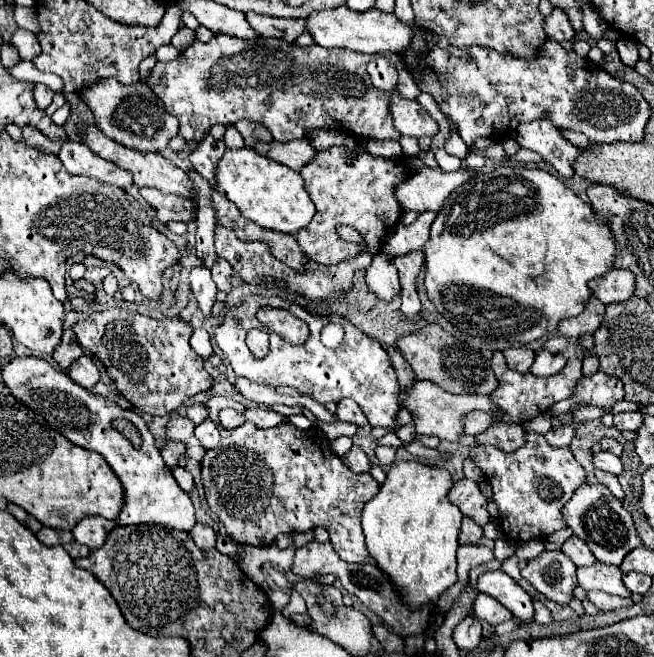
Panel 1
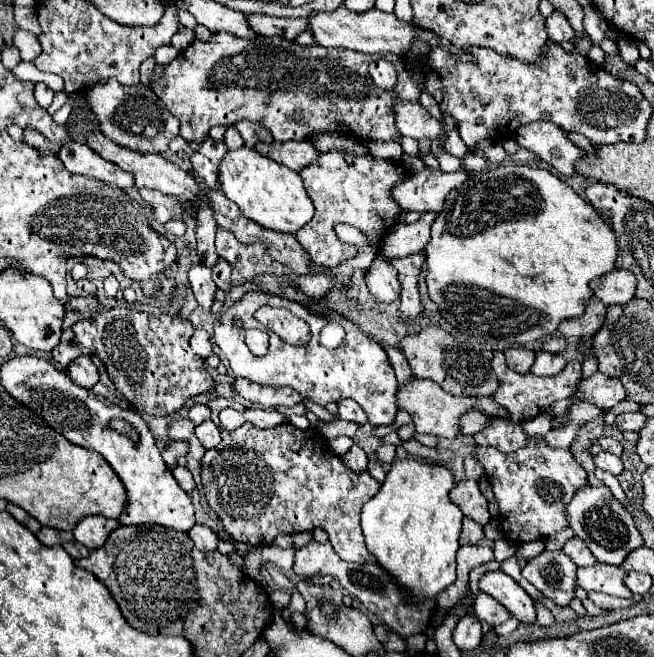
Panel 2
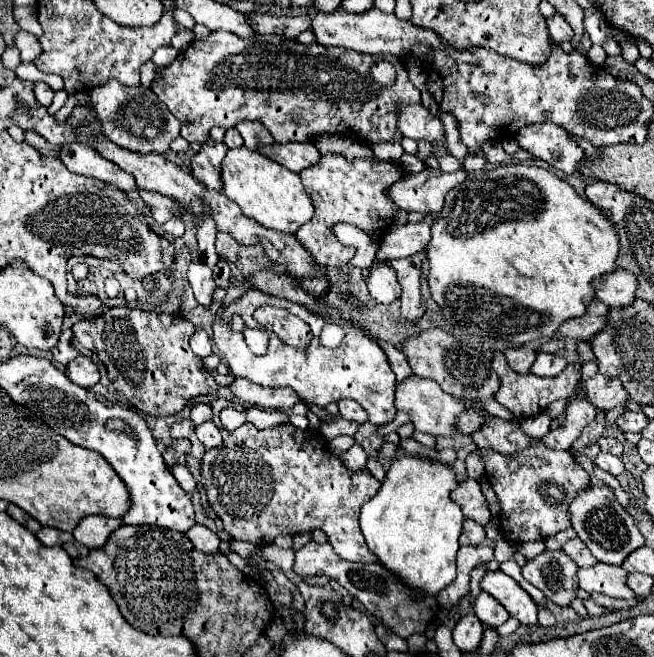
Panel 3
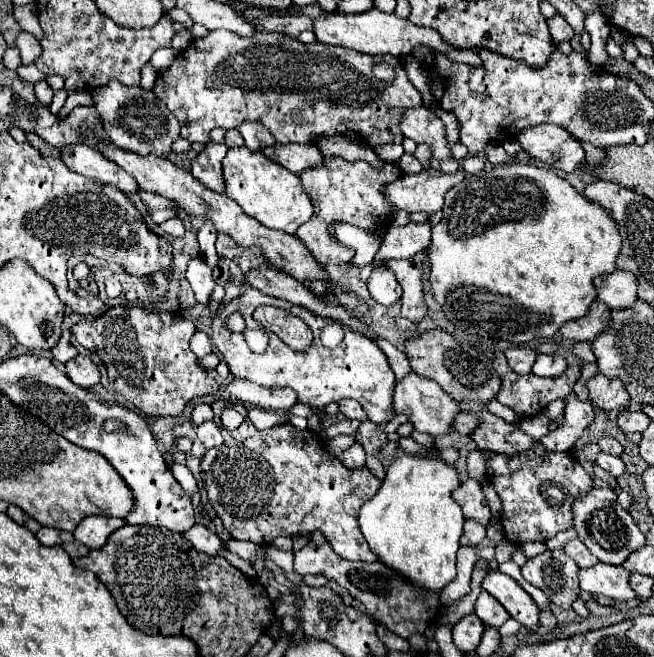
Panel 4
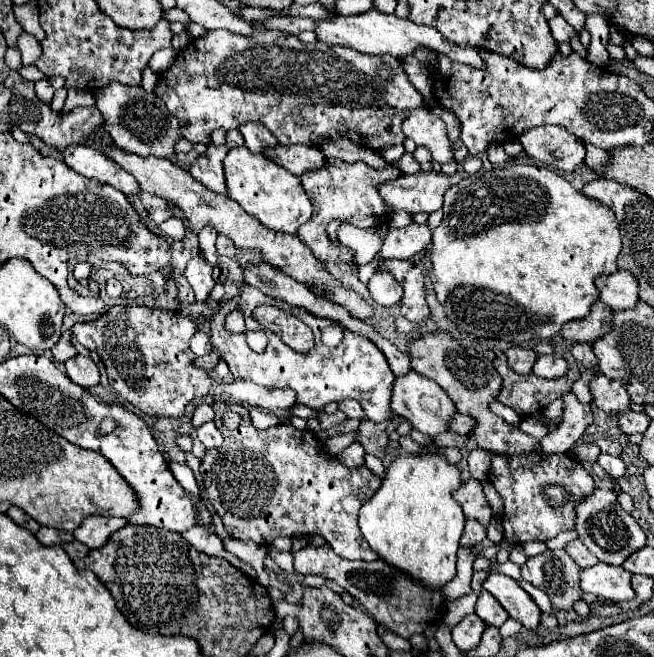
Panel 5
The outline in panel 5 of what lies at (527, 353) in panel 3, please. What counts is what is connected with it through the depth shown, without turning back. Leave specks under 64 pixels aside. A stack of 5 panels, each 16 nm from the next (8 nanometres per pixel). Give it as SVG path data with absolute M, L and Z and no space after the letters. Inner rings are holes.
M520 346L506 350L506 356L508 356L508 366L516 374L530 374L532 366L534 366L534 362L538 358L530 348L520 348Z

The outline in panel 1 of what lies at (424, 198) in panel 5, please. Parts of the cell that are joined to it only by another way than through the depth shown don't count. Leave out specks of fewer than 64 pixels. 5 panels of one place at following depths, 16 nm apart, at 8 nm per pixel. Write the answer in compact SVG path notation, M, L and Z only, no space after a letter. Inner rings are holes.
M424 168L422 172L412 174L408 180L400 182L394 188L394 196L402 210L414 212L440 212L448 192L464 184L472 176L470 170L456 170L456 172L442 172L440 168Z

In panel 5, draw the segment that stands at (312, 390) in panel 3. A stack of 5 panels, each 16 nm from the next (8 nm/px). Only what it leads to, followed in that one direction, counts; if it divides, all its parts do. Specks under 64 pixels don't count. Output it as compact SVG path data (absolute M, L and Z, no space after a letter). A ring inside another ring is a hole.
M244 284L242 292L238 296L234 296L228 302L220 304L220 310L216 314L212 314L210 318L210 340L212 346L216 348L218 356L230 366L232 376L238 380L250 380L258 386L264 388L292 388L296 392L296 404L304 404L312 410L322 410L324 404L328 402L340 402L344 398L354 398L360 402L362 410L366 412L366 418L370 418L372 422L384 422L392 416L390 408L388 408L388 400L392 394L392 380L394 374L388 368L388 362L384 358L384 354L368 340L364 340L362 336L356 336L348 330L344 330L344 338L340 340L340 344L336 348L330 348L322 342L322 330L326 326L330 326L334 322L324 320L324 318L316 318L310 312L304 312L303 308L290 308L288 304L274 300L270 296L264 296L258 288ZM260 304L270 304L270 306L278 306L290 314L294 314L296 318L300 318L308 328L312 328L316 344L312 348L312 354L296 354L290 346L286 346L274 332L264 330L268 336L268 348L258 354L254 350L250 350L250 346L246 344L246 334L230 334L224 330L224 316L234 310L234 306L244 310L244 318L246 318L246 330L262 330L262 326L252 318L252 310Z

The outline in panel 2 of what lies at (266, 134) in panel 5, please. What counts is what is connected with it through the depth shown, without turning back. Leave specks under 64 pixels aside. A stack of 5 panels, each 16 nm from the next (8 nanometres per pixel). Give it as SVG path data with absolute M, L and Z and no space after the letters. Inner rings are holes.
M242 120L236 124L236 130L242 134L244 138L244 144L246 148L256 148L258 142L264 142L264 144L272 144L274 138L272 134L260 124L260 122L250 122L250 120Z

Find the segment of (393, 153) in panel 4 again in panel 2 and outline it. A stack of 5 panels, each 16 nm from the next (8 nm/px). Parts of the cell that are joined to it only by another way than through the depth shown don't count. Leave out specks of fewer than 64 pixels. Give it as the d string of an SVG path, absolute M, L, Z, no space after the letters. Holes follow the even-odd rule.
M368 142L368 150L372 156L382 158L382 160L400 160L402 156L402 146L398 142Z

